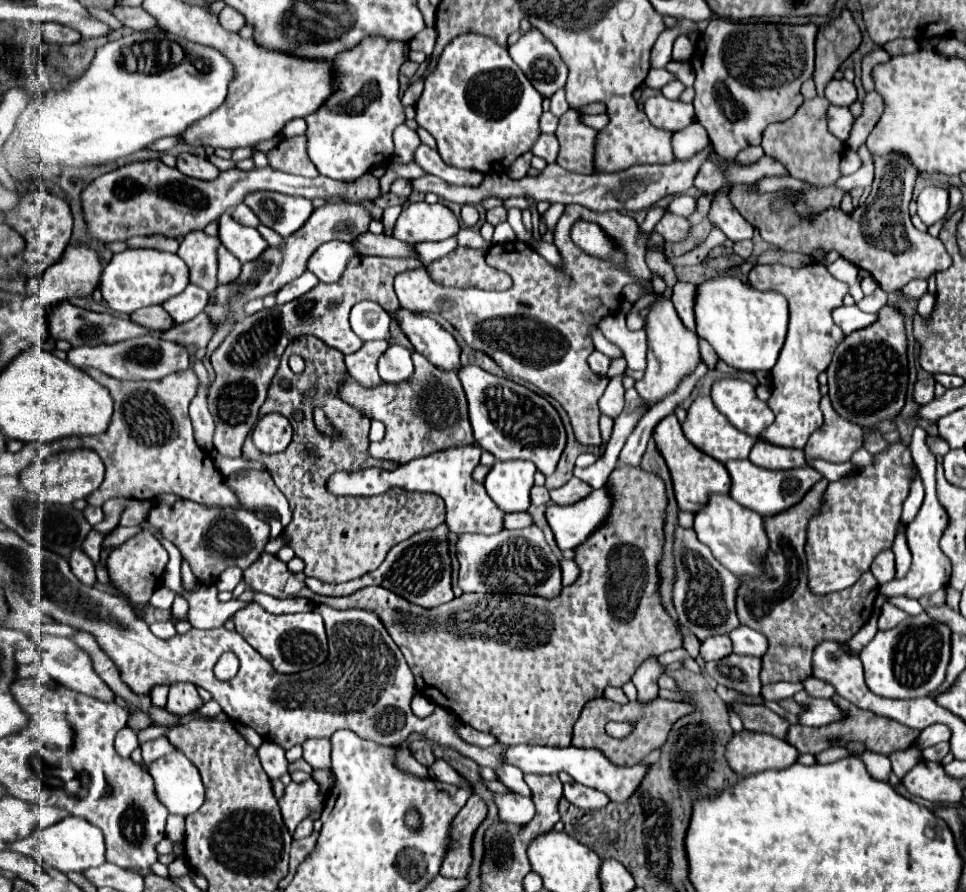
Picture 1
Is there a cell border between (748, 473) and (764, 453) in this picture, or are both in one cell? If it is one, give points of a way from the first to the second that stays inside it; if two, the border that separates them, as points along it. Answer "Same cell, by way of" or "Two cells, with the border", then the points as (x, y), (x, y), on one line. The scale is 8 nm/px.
Two cells, with the border (749, 459), (750, 462), (752, 462), (752, 464), (755, 464), (757, 467), (773, 471), (788, 471), (796, 468), (803, 468), (805, 465), (807, 465)

